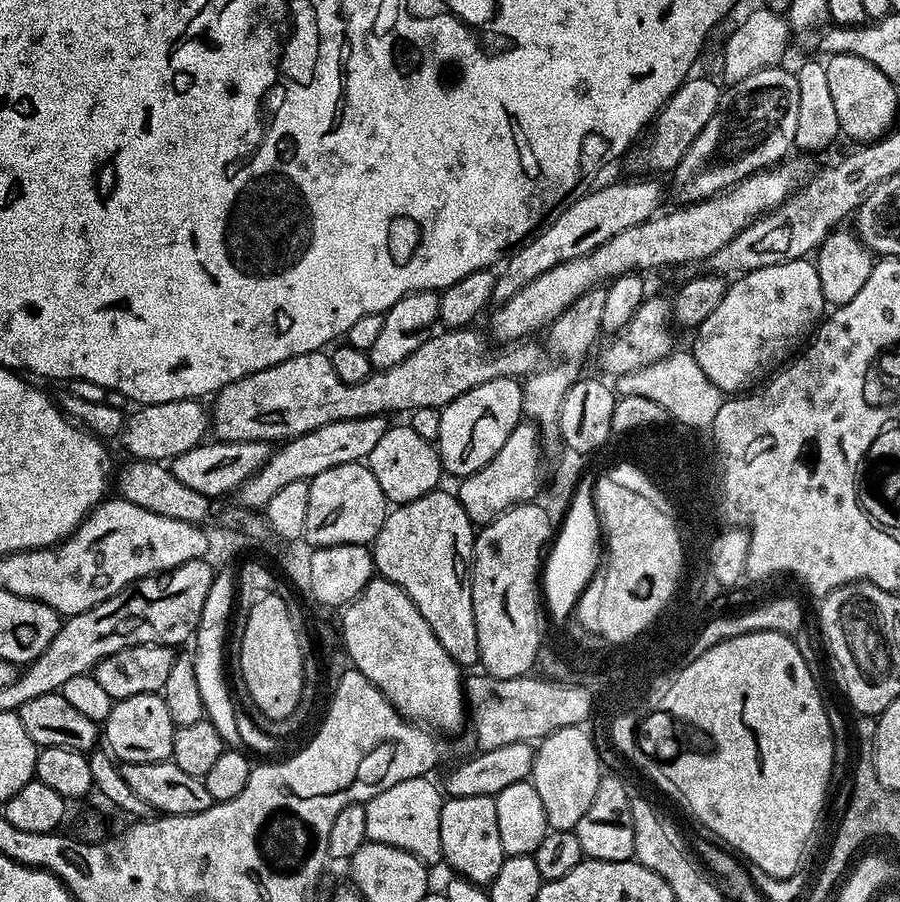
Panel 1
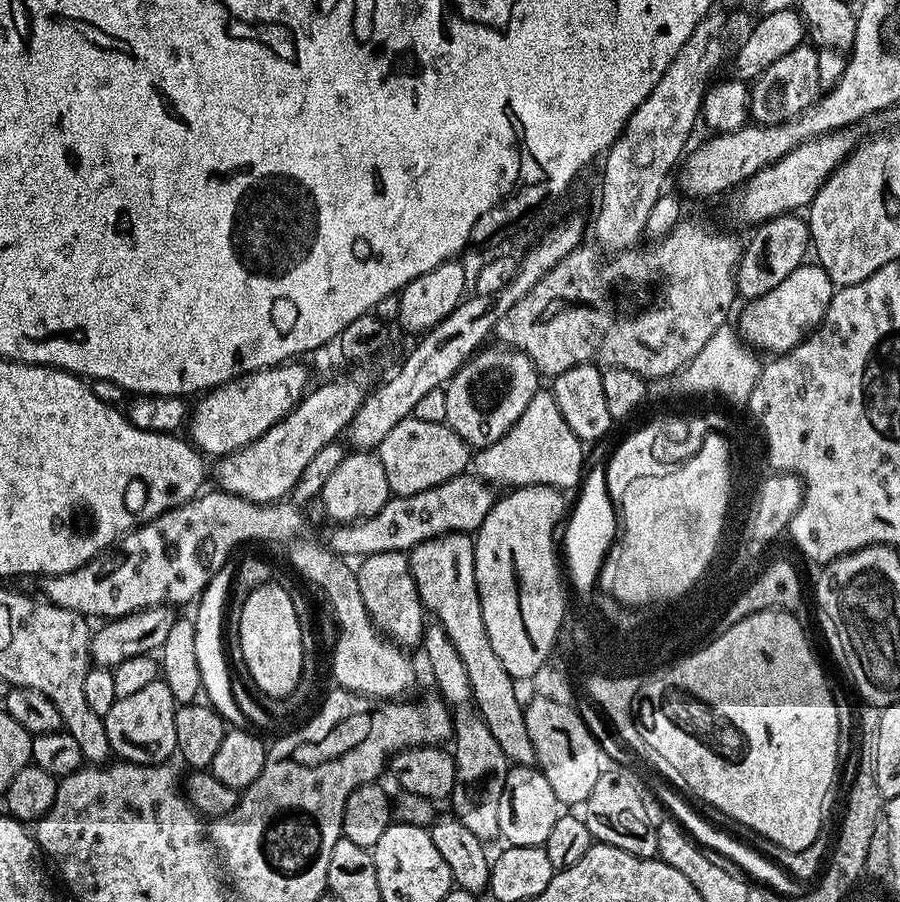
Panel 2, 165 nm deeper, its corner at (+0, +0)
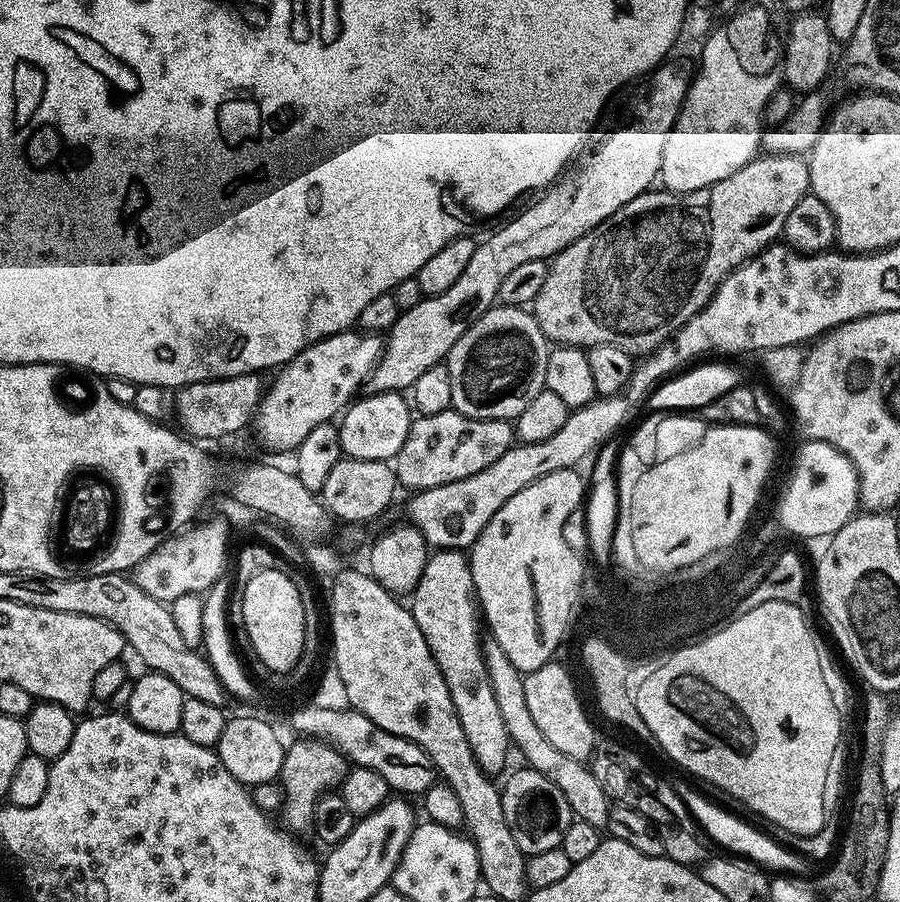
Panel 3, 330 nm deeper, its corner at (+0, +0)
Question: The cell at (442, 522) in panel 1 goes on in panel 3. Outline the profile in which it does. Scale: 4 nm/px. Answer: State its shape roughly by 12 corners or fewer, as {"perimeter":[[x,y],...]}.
{"perimeter":[[491,638],[490,686],[523,763],[562,790],[575,819],[607,829],[613,801],[585,761],[538,730],[524,676]]}

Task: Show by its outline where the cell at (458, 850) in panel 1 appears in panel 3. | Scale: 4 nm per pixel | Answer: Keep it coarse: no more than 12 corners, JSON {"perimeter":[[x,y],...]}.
{"perimeter":[[433,551],[410,607],[478,766],[510,741],[469,557]]}

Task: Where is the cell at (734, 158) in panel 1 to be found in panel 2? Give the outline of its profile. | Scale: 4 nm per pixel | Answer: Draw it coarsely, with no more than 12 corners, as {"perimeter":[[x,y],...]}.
{"perimeter":[[790,50],[756,77],[750,116],[781,124],[815,104],[818,51]]}

